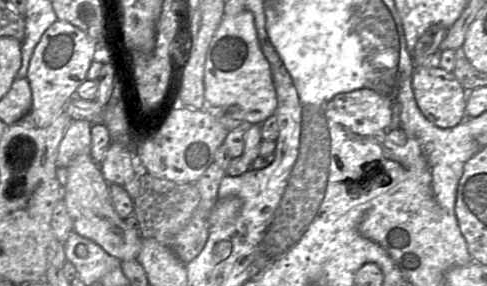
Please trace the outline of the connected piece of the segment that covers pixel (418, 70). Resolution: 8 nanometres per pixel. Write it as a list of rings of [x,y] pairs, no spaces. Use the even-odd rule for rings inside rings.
[[[414,65],[412,87],[417,105],[428,121],[439,128],[451,128],[466,118],[467,91],[452,72],[441,67]]]

